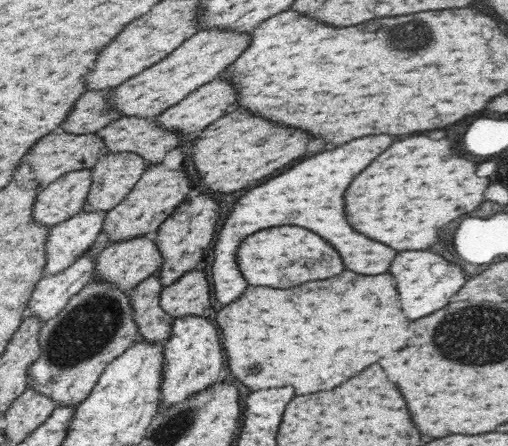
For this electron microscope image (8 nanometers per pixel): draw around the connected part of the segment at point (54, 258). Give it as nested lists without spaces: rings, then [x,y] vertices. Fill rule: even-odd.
[[[107,211],[83,212],[55,224],[47,236],[45,244],[46,274],[58,274],[72,266],[78,257],[91,250],[94,240],[103,231],[104,217]]]

